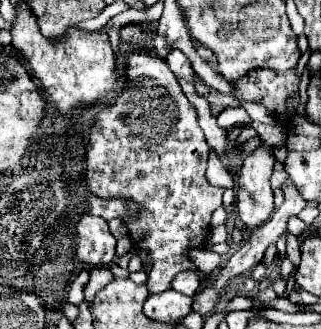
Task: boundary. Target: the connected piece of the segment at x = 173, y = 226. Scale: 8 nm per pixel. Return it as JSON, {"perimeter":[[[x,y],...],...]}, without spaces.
{"perimeter":[[[138,45],[138,47],[132,47],[132,49],[130,49],[128,59],[126,59],[126,71],[124,71],[124,75],[126,75],[126,85],[124,85],[122,93],[118,95],[118,99],[116,99],[108,109],[104,109],[104,111],[100,111],[100,113],[96,115],[94,127],[92,127],[92,131],[90,131],[90,147],[88,147],[88,153],[86,153],[84,185],[86,185],[86,187],[90,189],[90,193],[94,193],[96,197],[102,197],[102,199],[114,199],[114,197],[118,197],[118,199],[136,201],[136,203],[142,205],[142,209],[140,209],[138,213],[134,213],[134,215],[124,215],[122,221],[124,221],[126,227],[128,227],[128,235],[130,235],[130,239],[134,241],[134,247],[138,247],[140,251],[144,249],[146,253],[152,253],[152,269],[150,269],[148,281],[146,281],[146,287],[148,287],[150,293],[162,293],[162,291],[172,289],[172,279],[174,279],[178,273],[182,273],[182,271],[194,271],[194,273],[200,277],[200,281],[208,281],[208,279],[212,279],[212,273],[200,271],[200,269],[192,263],[192,259],[188,257],[188,251],[190,251],[190,249],[202,249],[202,247],[206,245],[206,239],[208,239],[208,235],[210,235],[210,219],[212,219],[214,209],[218,209],[218,207],[222,205],[222,193],[224,193],[224,189],[222,189],[222,187],[212,187],[212,185],[208,183],[208,179],[206,179],[206,163],[208,163],[210,147],[208,147],[208,143],[206,143],[206,139],[204,139],[204,133],[202,133],[202,129],[200,129],[200,125],[198,125],[196,109],[194,109],[192,103],[186,99],[186,95],[184,95],[184,91],[182,91],[178,79],[174,77],[174,73],[170,71],[170,67],[168,67],[168,63],[166,63],[166,59],[154,55],[148,45]]]}

